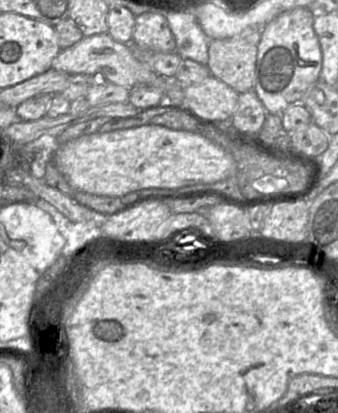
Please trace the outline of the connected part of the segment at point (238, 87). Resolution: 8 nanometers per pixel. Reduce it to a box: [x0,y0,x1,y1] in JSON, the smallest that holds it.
[206,26,261,93]

